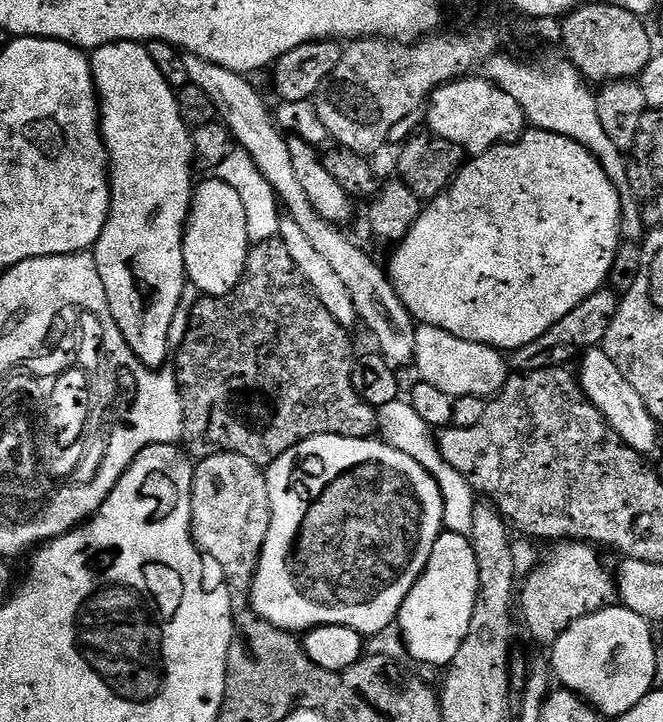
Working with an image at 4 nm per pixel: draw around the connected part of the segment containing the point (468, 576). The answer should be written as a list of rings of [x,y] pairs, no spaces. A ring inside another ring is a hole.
[[[441,531],[434,542],[434,550],[430,550],[424,572],[418,582],[414,582],[400,607],[398,632],[407,655],[412,655],[420,664],[433,664],[436,668],[451,665],[458,650],[462,650],[466,630],[470,630],[470,618],[474,618],[477,598],[478,562],[471,539],[462,534]]]

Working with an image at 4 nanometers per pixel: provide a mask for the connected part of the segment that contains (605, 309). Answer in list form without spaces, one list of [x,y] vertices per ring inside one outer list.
[[[605,286],[599,292],[590,294],[590,298],[586,298],[578,306],[574,306],[574,310],[570,310],[570,314],[566,314],[566,318],[562,318],[557,324],[550,326],[550,330],[546,330],[546,334],[542,334],[542,338],[521,348],[515,348],[507,357],[509,369],[513,373],[523,374],[543,368],[559,368],[569,363],[568,359],[571,358],[572,352],[580,354],[589,348],[603,345],[608,321],[612,319],[612,315],[616,313],[618,307],[618,296],[615,296],[610,289],[611,287]]]

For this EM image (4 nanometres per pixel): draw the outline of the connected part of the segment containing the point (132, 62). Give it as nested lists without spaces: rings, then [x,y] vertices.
[[[123,40],[107,44],[95,49],[91,53],[90,63],[92,65],[92,81],[96,84],[96,95],[100,106],[100,137],[104,139],[104,146],[108,149],[108,167],[110,169],[110,187],[112,189],[112,208],[108,212],[108,221],[98,238],[94,255],[96,258],[96,273],[102,278],[102,286],[106,286],[106,298],[110,306],[110,312],[118,330],[122,330],[122,338],[134,350],[134,354],[143,362],[147,368],[160,370],[169,363],[170,341],[172,338],[172,323],[174,322],[175,311],[178,310],[179,299],[182,298],[182,290],[186,281],[184,275],[184,225],[188,222],[188,211],[192,208],[192,193],[194,191],[194,151],[193,133],[188,124],[182,118],[178,110],[176,92],[162,78],[158,66],[154,66],[154,58],[150,58],[147,47],[143,43],[134,40]]]

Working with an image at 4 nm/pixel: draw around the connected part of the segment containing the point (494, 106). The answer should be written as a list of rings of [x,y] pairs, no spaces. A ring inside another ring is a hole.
[[[477,78],[453,80],[451,84],[437,88],[426,109],[426,124],[431,135],[462,146],[469,157],[489,152],[498,144],[515,141],[526,128],[523,110],[518,102],[505,90]]]

